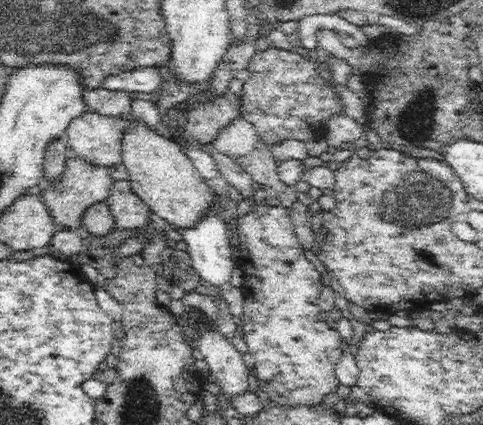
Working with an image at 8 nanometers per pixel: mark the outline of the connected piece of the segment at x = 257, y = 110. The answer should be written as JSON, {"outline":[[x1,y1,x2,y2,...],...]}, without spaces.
{"outline":[[276,47,256,52,243,76,241,117,254,126,260,140,270,145,288,139,298,139,302,142,321,140,324,139,328,120,336,114,346,112,340,95,327,83,328,81,320,77,316,68,327,69,327,64,312,60,305,53,281,50]]}

